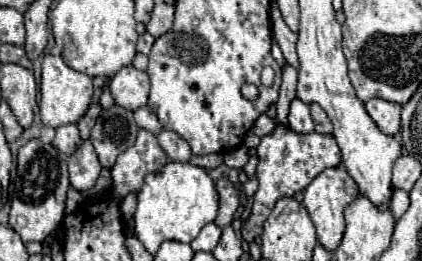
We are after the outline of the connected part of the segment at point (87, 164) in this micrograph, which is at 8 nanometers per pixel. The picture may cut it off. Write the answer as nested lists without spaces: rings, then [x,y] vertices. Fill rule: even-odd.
[[[85,140],[79,150],[75,150],[75,154],[71,154],[69,158],[69,180],[71,186],[79,192],[85,192],[89,188],[95,186],[95,180],[101,172],[101,164],[97,160],[95,148],[89,140]]]

